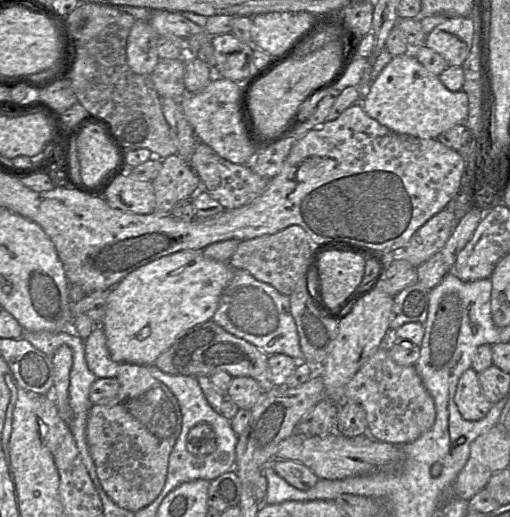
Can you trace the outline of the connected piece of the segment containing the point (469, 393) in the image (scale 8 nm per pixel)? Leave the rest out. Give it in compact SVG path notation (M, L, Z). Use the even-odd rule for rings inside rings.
M472 367L459 378L454 401L463 419L468 421L484 418L493 405L484 396L478 373Z

